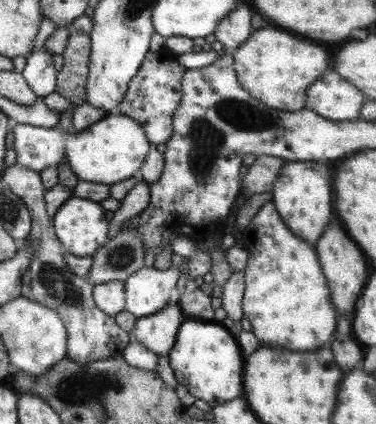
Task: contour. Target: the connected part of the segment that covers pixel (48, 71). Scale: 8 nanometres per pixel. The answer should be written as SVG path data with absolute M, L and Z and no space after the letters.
M42 46L32 49L25 57L25 66L21 76L39 99L55 91L57 71L53 66L53 56L54 54Z

